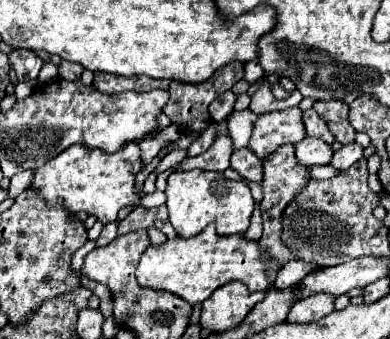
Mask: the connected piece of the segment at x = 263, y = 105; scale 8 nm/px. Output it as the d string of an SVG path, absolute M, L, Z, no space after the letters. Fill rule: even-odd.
M264 74L262 85L255 94L251 96L251 102L249 105L251 111L257 114L264 114L275 110L284 110L298 106L303 99L303 96L299 91L294 90L287 99L275 99L267 81L267 76L268 75Z

